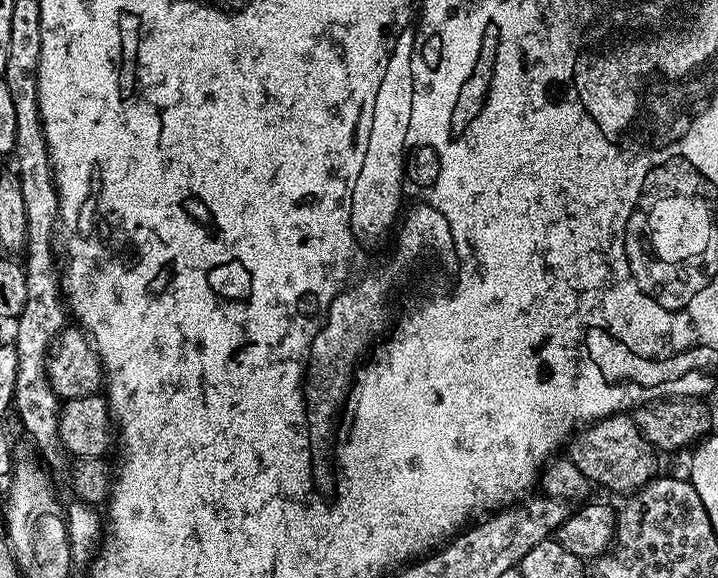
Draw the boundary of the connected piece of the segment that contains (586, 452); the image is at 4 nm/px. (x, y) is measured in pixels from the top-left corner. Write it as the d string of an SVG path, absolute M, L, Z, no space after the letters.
M628 414L607 416L581 427L569 439L566 445L566 456L567 459L574 462L574 466L578 466L578 470L582 470L582 474L586 474L586 478L593 485L601 484L602 487L609 488L612 492L624 492L623 494L640 491L645 484L650 483L654 479L658 472L658 469L656 469L657 449L653 448L650 442L646 442L646 438L642 438L635 419Z

